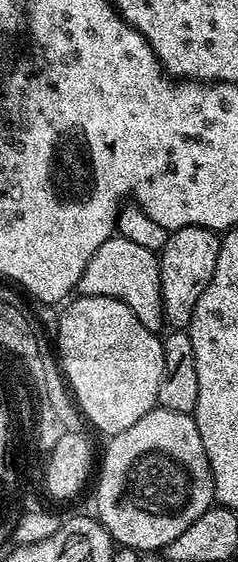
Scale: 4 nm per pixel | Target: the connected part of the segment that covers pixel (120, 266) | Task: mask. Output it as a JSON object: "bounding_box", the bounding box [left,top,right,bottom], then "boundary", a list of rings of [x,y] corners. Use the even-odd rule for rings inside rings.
{"bounding_box":[75,234,166,332],"boundary":[[[114,234],[113,238],[103,241],[103,245],[95,249],[75,291],[77,295],[106,295],[123,301],[123,305],[127,305],[131,313],[135,313],[135,317],[139,317],[139,321],[152,331],[160,332],[166,326],[161,304],[161,264],[158,256],[121,234]]]}

